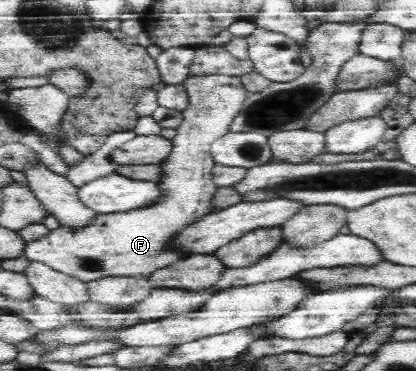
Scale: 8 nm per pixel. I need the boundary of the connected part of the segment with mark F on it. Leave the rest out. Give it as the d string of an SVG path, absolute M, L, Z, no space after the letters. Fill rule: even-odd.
M211 74L204 76L195 76L185 79L182 84L185 86L185 91L187 92L188 97L188 106L182 111L183 120L179 127L176 128L176 136L173 138L173 153L171 153L171 157L167 159L163 163L163 170L165 170L165 179L162 179L163 188L165 190L169 190L169 196L167 196L162 202L159 203L157 207L149 207L149 209L139 209L139 211L127 211L127 213L113 213L113 215L103 215L100 214L97 217L97 221L91 225L91 227L87 227L87 229L64 229L63 226L60 227L59 230L51 232L49 237L45 239L40 239L37 241L32 241L26 243L26 248L24 249L24 254L29 257L33 262L41 262L53 269L56 272L61 272L71 277L75 277L80 281L85 283L91 283L91 281L99 281L103 279L107 279L107 277L141 277L146 281L149 281L151 277L154 276L155 272L158 272L160 269L167 269L173 267L173 265L194 256L195 254L205 254L205 253L194 253L194 251L190 251L190 249L184 249L184 247L180 247L178 245L178 237L181 232L184 232L185 229L191 229L193 225L197 225L197 223L201 223L207 217L211 217L213 213L217 213L219 208L215 208L215 195L217 195L217 191L219 191L219 187L213 182L211 171L213 167L216 165L215 159L213 158L213 154L211 154L211 147L213 147L214 142L219 140L220 137L227 135L231 131L231 124L235 117L238 116L238 113L243 109L243 104L247 99L247 96L250 94L250 91L242 84L242 79L240 76L235 76L231 74Z

